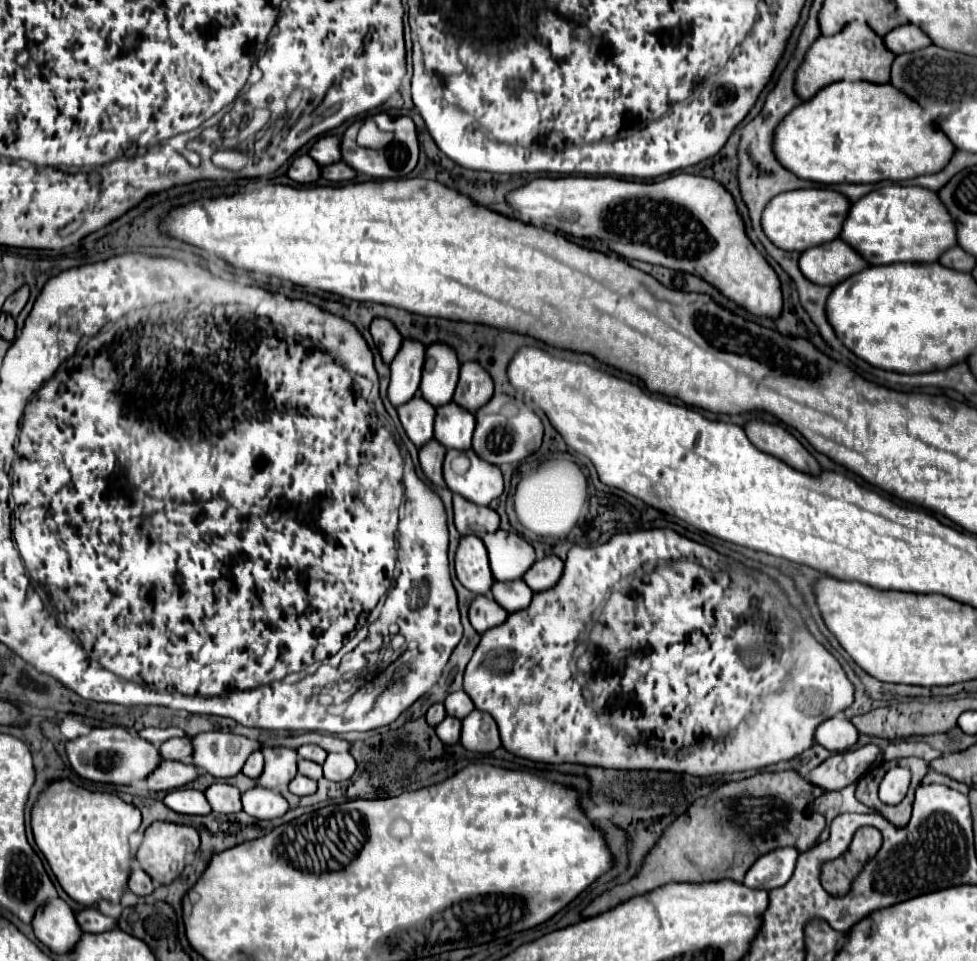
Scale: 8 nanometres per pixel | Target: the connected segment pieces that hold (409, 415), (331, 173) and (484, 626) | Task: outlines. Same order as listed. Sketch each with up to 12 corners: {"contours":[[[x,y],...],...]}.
{"contours":[[[419,394],[399,420],[417,448],[433,438],[435,410]],[[343,162],[321,168],[321,178],[347,182],[355,172]],[[489,596],[469,608],[471,626],[483,634],[507,620],[507,612]]]}

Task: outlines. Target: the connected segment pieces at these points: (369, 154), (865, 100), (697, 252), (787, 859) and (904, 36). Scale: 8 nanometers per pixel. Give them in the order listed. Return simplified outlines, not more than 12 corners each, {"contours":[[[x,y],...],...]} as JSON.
{"contours":[[[373,116],[393,132],[383,150],[355,142],[361,120],[341,138],[341,160],[371,178],[405,178],[417,164],[417,130],[407,116]],[[833,82],[773,132],[819,184],[901,182],[953,154],[889,84]],[[535,178],[537,228],[689,272],[757,318],[781,284],[715,180]],[[771,850],[755,860],[743,882],[763,890],[791,878],[799,850]],[[913,24],[897,26],[883,36],[893,54],[929,46],[929,38]]]}

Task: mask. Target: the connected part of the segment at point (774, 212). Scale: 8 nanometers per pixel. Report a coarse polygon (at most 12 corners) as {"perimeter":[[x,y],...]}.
{"perimeter":[[825,188],[771,198],[761,228],[803,252],[837,238],[849,200]]}

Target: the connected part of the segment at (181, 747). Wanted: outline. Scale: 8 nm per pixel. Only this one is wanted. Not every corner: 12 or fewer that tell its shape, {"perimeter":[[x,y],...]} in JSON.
{"perimeter":[[173,738],[161,744],[163,760],[185,762],[191,738]]}

